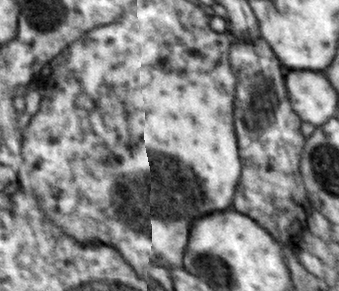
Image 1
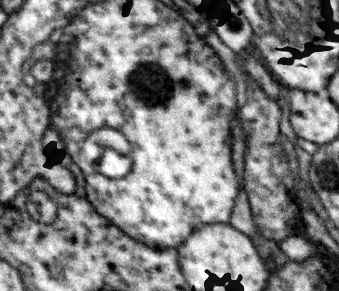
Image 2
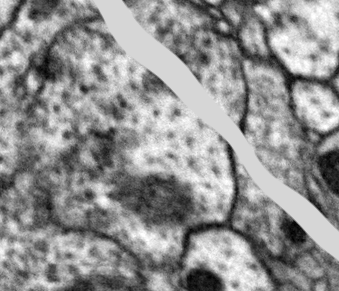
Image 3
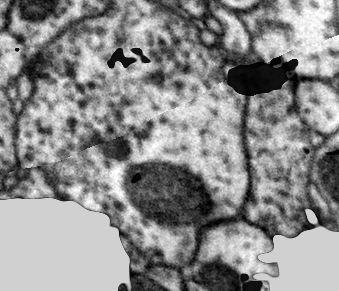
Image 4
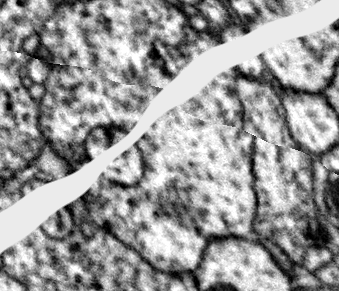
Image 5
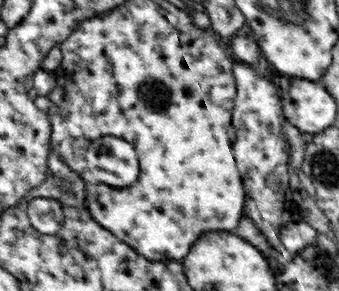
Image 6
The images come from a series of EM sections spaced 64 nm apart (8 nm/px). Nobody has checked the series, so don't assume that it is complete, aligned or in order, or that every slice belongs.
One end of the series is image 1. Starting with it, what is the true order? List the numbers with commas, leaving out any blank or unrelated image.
1, 4, 3, 5, 6, 2

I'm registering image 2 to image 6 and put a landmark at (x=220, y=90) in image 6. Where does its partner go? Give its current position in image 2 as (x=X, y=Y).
(x=225, y=99)

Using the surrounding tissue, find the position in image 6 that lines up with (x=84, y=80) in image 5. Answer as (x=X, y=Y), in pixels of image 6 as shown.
(x=85, y=92)

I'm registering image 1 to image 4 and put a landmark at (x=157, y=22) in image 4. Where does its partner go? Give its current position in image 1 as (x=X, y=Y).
(x=166, y=8)

